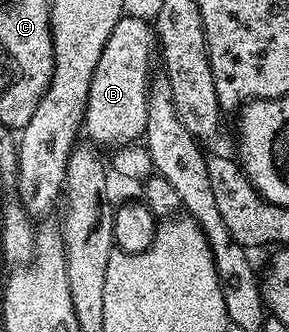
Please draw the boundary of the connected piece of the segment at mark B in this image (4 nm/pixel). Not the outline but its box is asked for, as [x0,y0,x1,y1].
[82,16,157,148]

